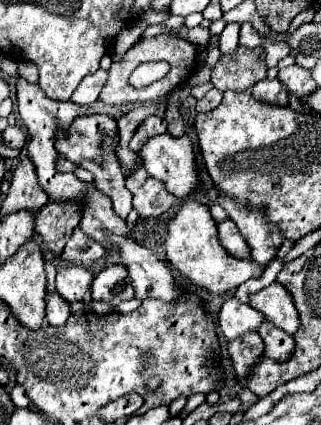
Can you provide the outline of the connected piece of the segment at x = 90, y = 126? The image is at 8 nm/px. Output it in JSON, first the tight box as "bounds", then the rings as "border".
{"bounds":[55,114,117,164],"border":[[[101,114],[79,116],[71,122],[69,128],[57,126],[55,148],[61,156],[75,164],[79,164],[81,158],[101,162],[103,134],[117,136],[117,122],[111,116]]]}

